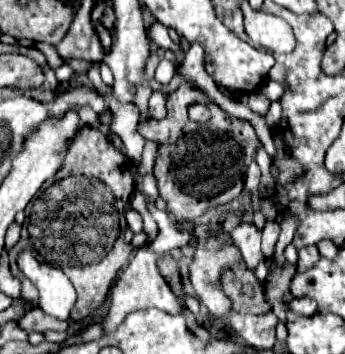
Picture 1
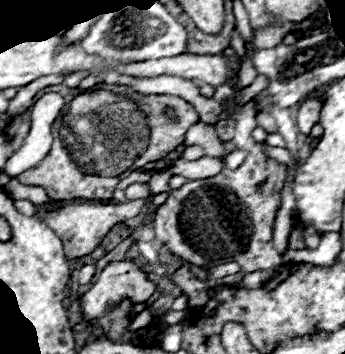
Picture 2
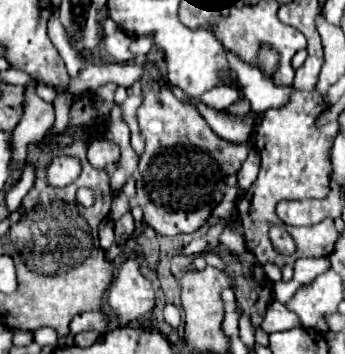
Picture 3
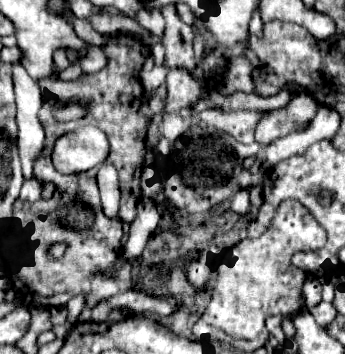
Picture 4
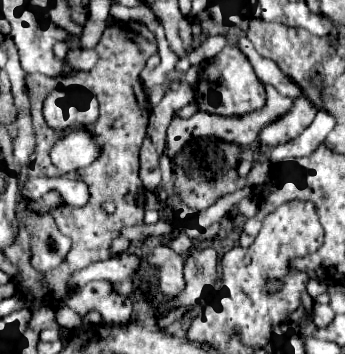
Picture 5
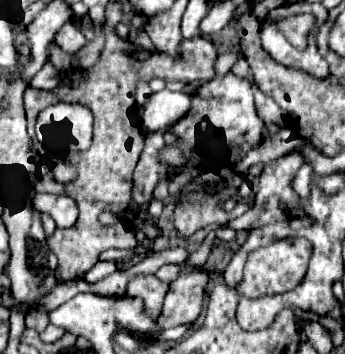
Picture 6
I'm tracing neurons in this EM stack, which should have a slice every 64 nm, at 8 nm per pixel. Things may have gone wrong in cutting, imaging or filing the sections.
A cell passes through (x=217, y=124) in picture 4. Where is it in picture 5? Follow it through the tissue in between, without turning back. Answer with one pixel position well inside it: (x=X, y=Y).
(x=244, y=130)

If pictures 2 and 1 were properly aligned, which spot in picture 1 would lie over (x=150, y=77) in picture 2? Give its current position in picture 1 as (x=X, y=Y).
(x=47, y=154)

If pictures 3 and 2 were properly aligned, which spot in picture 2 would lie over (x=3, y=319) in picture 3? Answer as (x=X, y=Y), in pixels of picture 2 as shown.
(x=10, y=124)

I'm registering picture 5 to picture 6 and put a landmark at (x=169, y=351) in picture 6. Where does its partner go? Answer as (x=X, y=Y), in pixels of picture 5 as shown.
(x=190, y=325)

